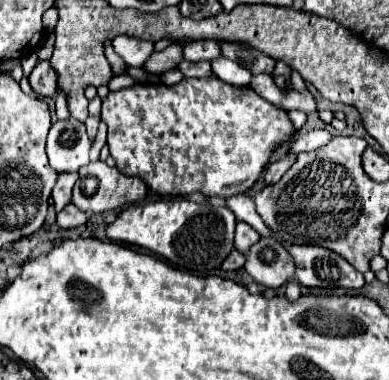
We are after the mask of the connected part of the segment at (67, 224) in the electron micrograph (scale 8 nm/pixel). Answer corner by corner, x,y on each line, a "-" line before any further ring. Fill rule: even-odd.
69,203
63,211
57,213
57,225
63,229
71,229
71,227
79,227
87,221
87,215
83,211
79,211
73,203

